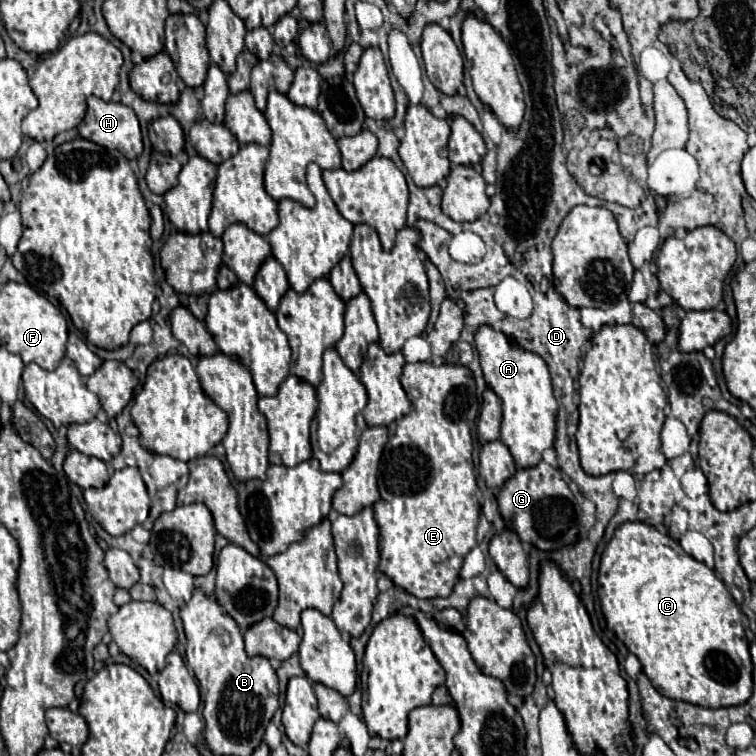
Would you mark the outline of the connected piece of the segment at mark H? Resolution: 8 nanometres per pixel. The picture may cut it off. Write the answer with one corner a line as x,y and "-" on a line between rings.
90,97
88,111
80,123
80,135
106,149
118,149
126,159
136,159
142,153
142,135
136,113
114,101

